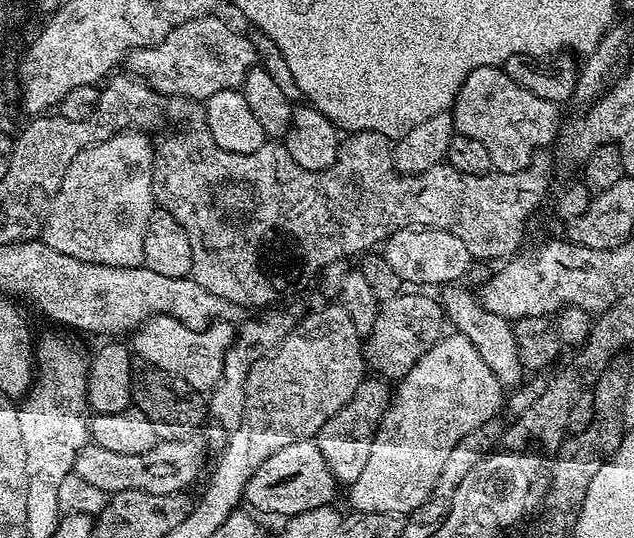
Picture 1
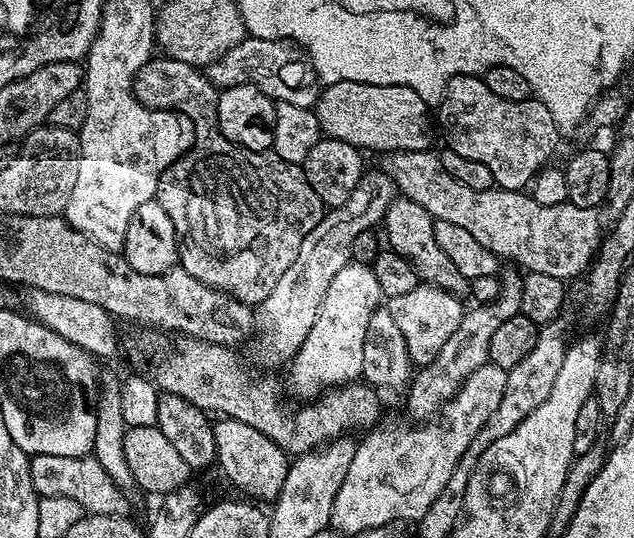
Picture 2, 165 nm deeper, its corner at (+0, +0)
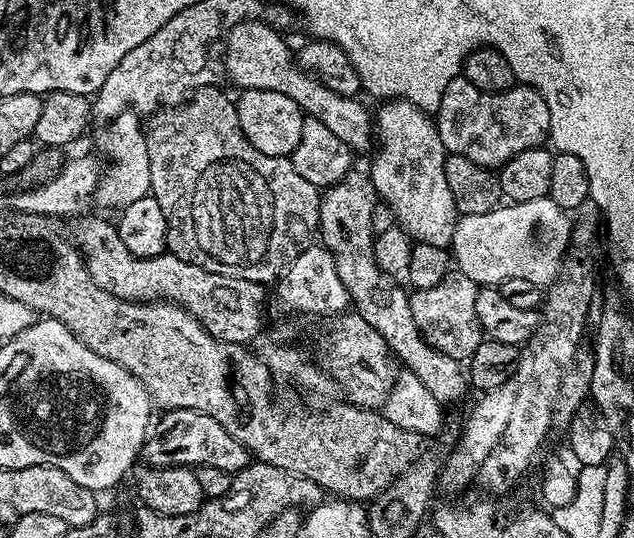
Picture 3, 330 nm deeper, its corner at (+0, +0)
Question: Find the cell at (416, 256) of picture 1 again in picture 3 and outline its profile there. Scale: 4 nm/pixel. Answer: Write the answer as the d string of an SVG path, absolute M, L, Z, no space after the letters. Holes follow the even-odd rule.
M547 196L534 198L534 202L518 202L517 204L504 202L499 208L490 210L486 214L460 216L450 245L450 255L459 272L478 286L499 286L510 278L527 278L535 284L551 286L560 279L572 247L574 220L568 216L571 215L549 200Z

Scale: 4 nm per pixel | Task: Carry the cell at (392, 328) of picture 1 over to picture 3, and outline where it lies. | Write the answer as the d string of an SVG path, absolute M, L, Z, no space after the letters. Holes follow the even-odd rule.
M456 270L442 278L438 286L417 288L409 295L408 301L414 314L414 322L418 322L418 330L430 346L461 362L472 357L474 350L478 350L478 346L486 339L477 315L478 292L478 285Z

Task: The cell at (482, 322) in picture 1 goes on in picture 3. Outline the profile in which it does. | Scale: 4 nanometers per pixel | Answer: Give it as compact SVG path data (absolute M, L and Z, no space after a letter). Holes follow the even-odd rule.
M385 100L374 112L374 155L370 175L377 197L390 206L397 225L413 241L448 248L454 238L458 213L446 183L446 155L436 121L405 100Z

